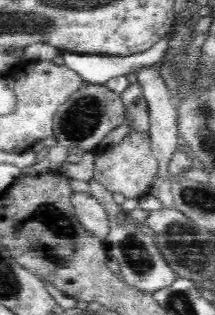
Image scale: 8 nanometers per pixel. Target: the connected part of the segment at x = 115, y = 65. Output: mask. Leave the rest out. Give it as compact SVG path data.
M165 34L149 50L129 56L64 52L62 57L66 67L74 69L82 77L83 82L104 84L111 78L132 73L143 67L153 66L167 52L169 40L171 40L171 36Z

